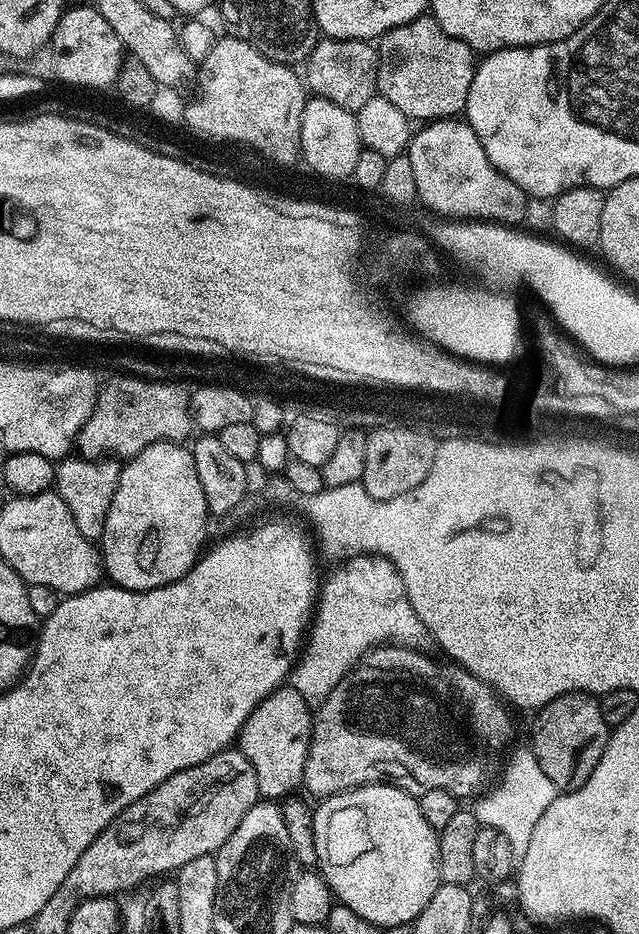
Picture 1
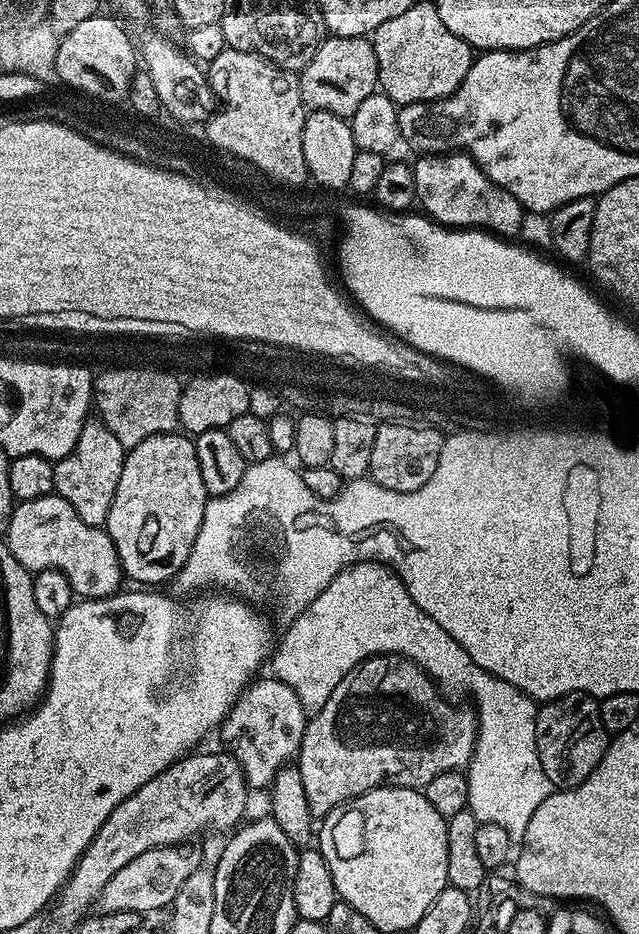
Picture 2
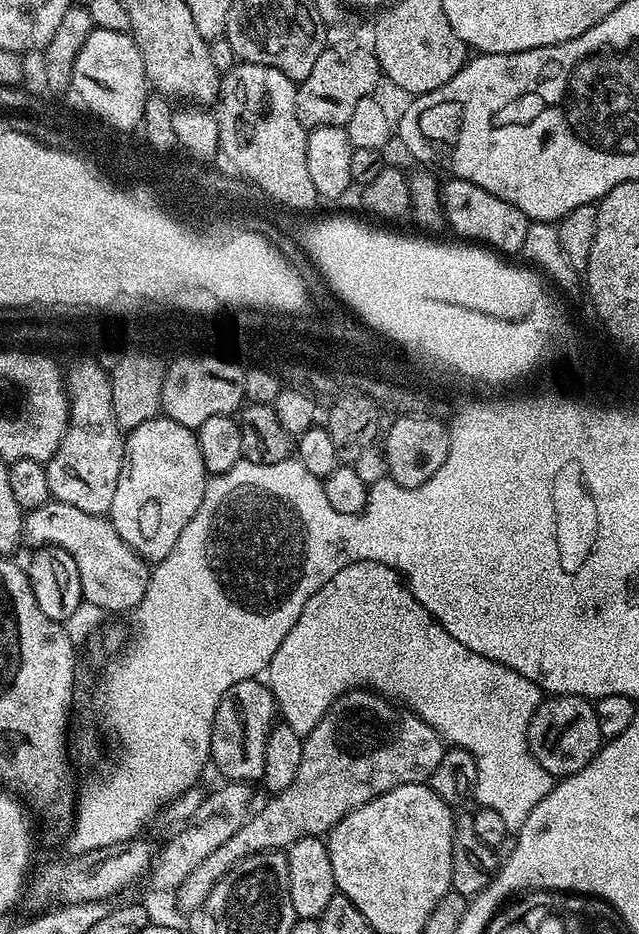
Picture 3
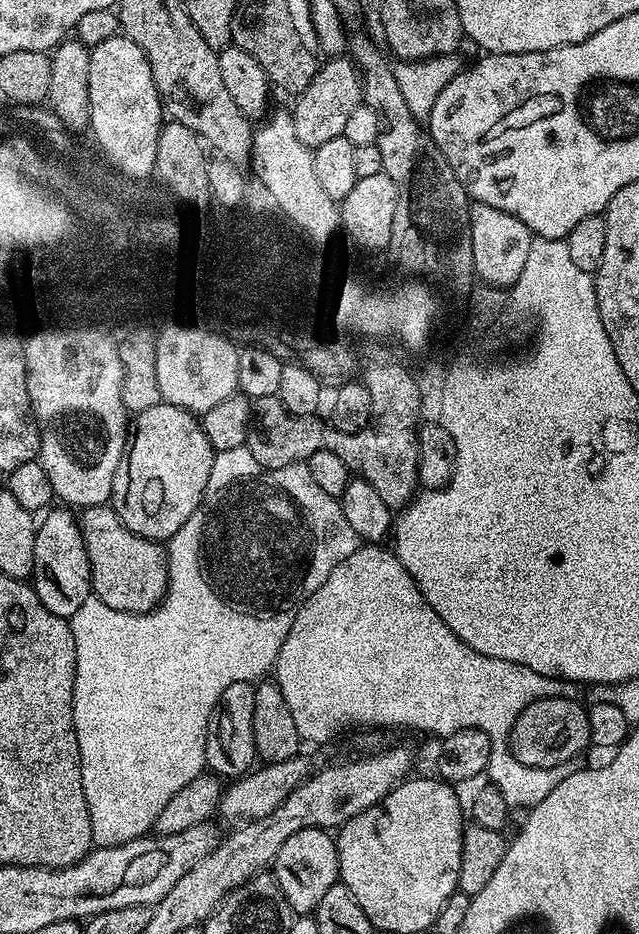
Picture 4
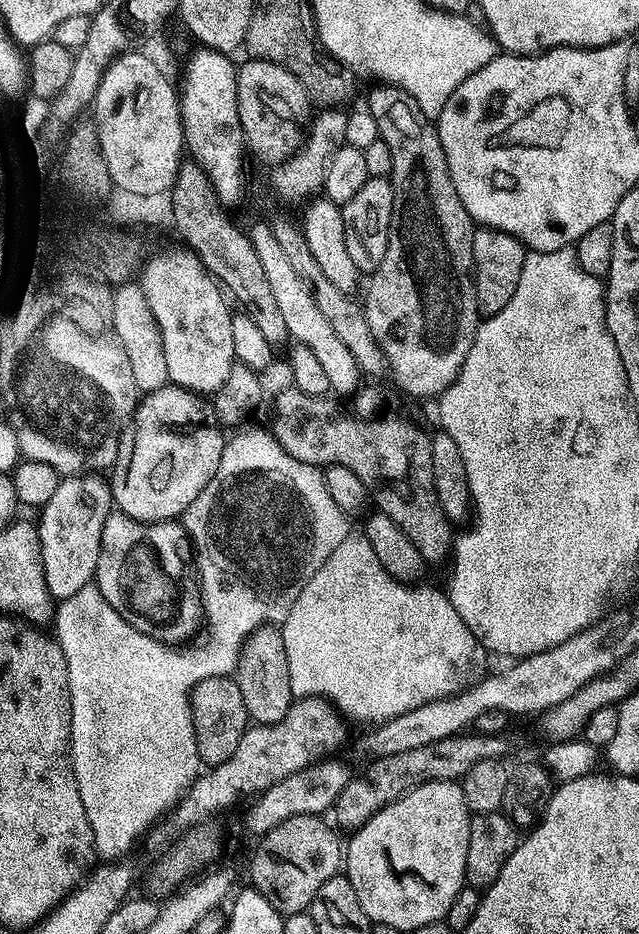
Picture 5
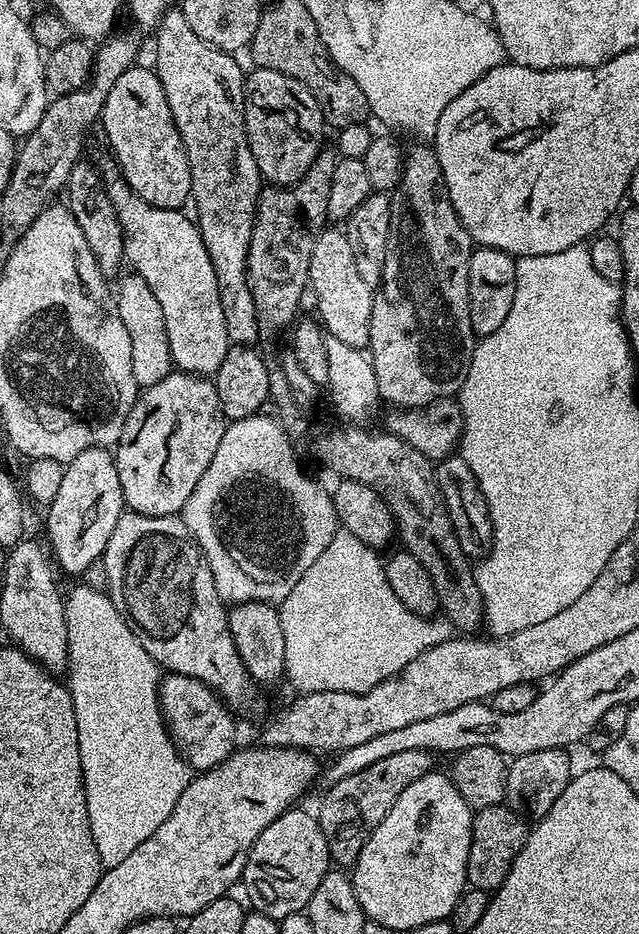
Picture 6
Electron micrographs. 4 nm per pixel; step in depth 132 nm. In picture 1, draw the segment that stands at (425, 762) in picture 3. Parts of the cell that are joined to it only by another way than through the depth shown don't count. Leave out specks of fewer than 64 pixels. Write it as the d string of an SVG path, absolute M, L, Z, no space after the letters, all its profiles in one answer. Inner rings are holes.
M392 642L369 648L352 665L351 670L340 679L338 686L334 686L334 690L330 690L328 697L315 709L312 721L312 741L308 747L308 757L304 767L303 787L309 788L316 798L336 796L339 792L348 792L351 788L361 788L363 784L392 784L396 788L401 788L403 792L413 794L426 790L442 790L457 798L472 795L475 797L477 795L475 792L487 782L488 767L492 764L492 756L498 755L507 746L508 739L512 736L512 720L508 717L509 709L505 707L501 697L494 689L474 674L470 674L452 662L444 662L444 665L435 664L430 657L423 656L422 653L415 652L412 648L415 647L397 646Z

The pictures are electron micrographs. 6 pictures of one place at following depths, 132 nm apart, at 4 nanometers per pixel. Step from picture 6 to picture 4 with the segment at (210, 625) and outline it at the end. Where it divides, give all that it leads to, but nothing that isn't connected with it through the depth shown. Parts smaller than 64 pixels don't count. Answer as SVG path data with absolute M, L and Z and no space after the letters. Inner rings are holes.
M108 504L85 508L78 516L84 549L89 556L91 591L116 614L150 612L168 590L168 558L157 541L136 536L124 527L117 509Z

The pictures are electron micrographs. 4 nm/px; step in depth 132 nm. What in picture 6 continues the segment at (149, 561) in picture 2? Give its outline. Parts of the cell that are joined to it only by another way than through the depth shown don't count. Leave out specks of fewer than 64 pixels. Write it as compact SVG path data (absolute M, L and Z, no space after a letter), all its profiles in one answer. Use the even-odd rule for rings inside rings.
M173 370L166 378L162 378L162 382L143 389L137 395L136 405L122 426L120 442L114 448L118 482L122 482L125 505L143 516L174 516L183 513L184 504L190 494L194 494L194 486L198 486L198 478L206 474L206 466L210 466L210 458L214 458L218 442L222 442L225 427L218 390L211 379Z

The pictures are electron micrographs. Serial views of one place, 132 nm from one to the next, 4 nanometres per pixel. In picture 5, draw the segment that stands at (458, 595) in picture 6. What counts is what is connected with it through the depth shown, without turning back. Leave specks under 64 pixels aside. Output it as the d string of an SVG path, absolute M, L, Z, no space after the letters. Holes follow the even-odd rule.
M288 386L285 392L277 394L276 401L272 404L270 431L272 437L282 446L282 450L286 450L290 458L298 458L298 462L317 466L341 464L346 466L346 470L354 470L355 476L368 491L371 503L376 503L375 507L378 511L388 515L390 521L394 522L411 542L414 542L414 546L418 548L418 553L425 562L440 560L443 556L445 559L454 540L454 531L452 532L453 525L442 510L438 502L438 494L434 490L434 474L430 466L432 436L424 433L414 421L403 420L400 416L386 417L385 415L375 420L357 420L345 409L344 412L332 401L332 398L307 396L295 386Z

